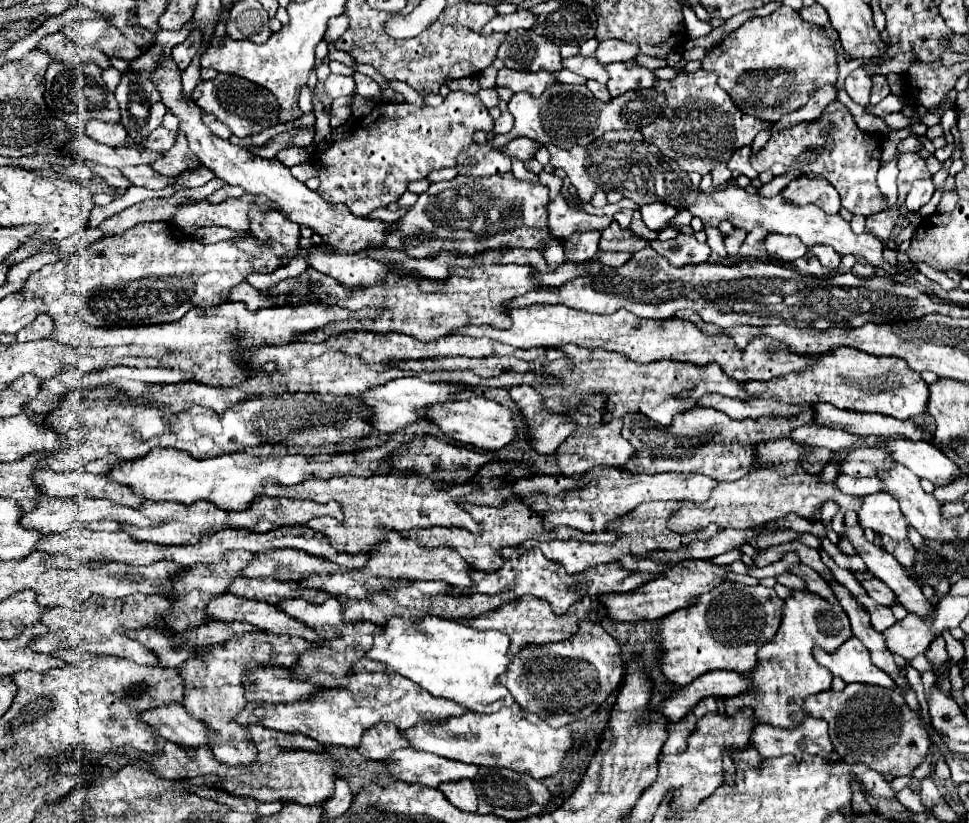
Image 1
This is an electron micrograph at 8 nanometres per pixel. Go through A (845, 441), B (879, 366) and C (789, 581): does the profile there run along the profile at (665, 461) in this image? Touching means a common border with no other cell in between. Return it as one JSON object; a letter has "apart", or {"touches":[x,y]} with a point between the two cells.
{"A":{"touches":[799,427]},"B":{"touches":[726,413]},"C":"apart"}

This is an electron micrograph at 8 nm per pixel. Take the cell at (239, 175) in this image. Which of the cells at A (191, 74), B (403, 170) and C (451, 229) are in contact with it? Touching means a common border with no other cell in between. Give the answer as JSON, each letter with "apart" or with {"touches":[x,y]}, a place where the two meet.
{"A":{"touches":[182,86]},"B":{"touches":[341,204]},"C":{"touches":[387,231]}}

